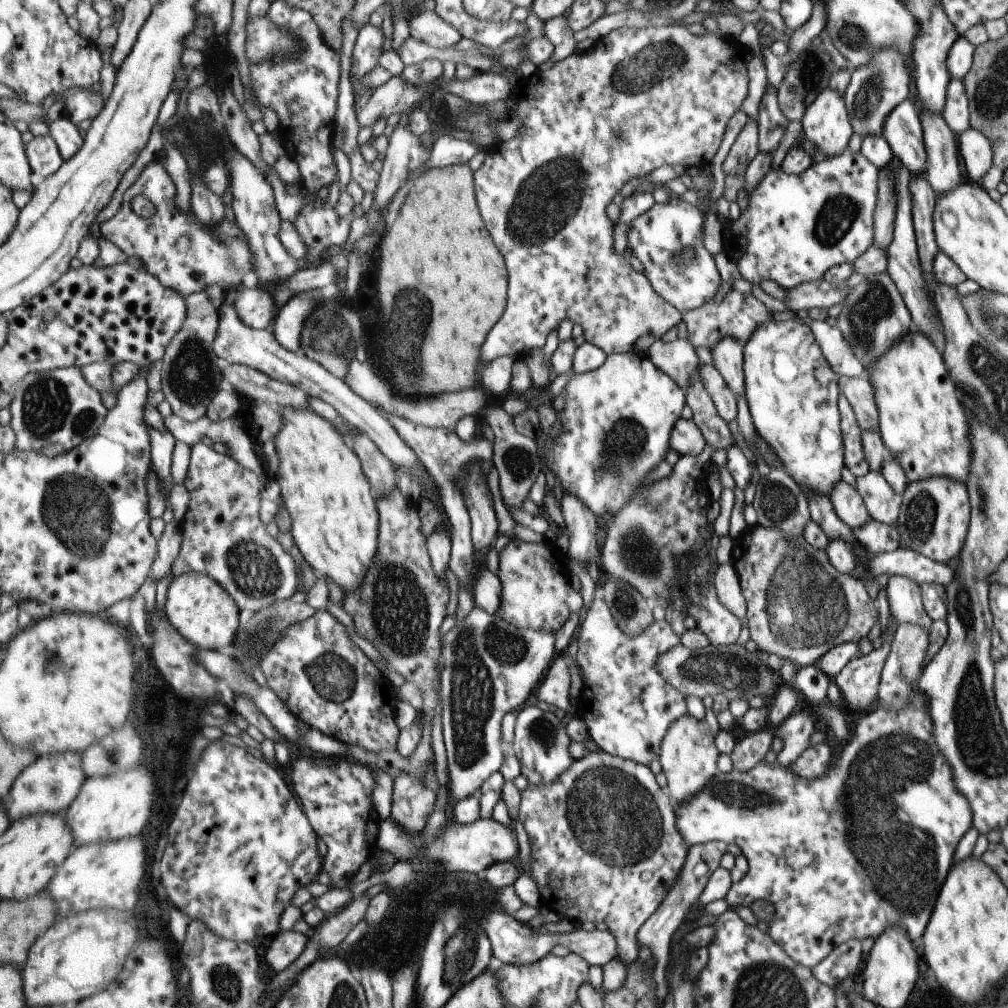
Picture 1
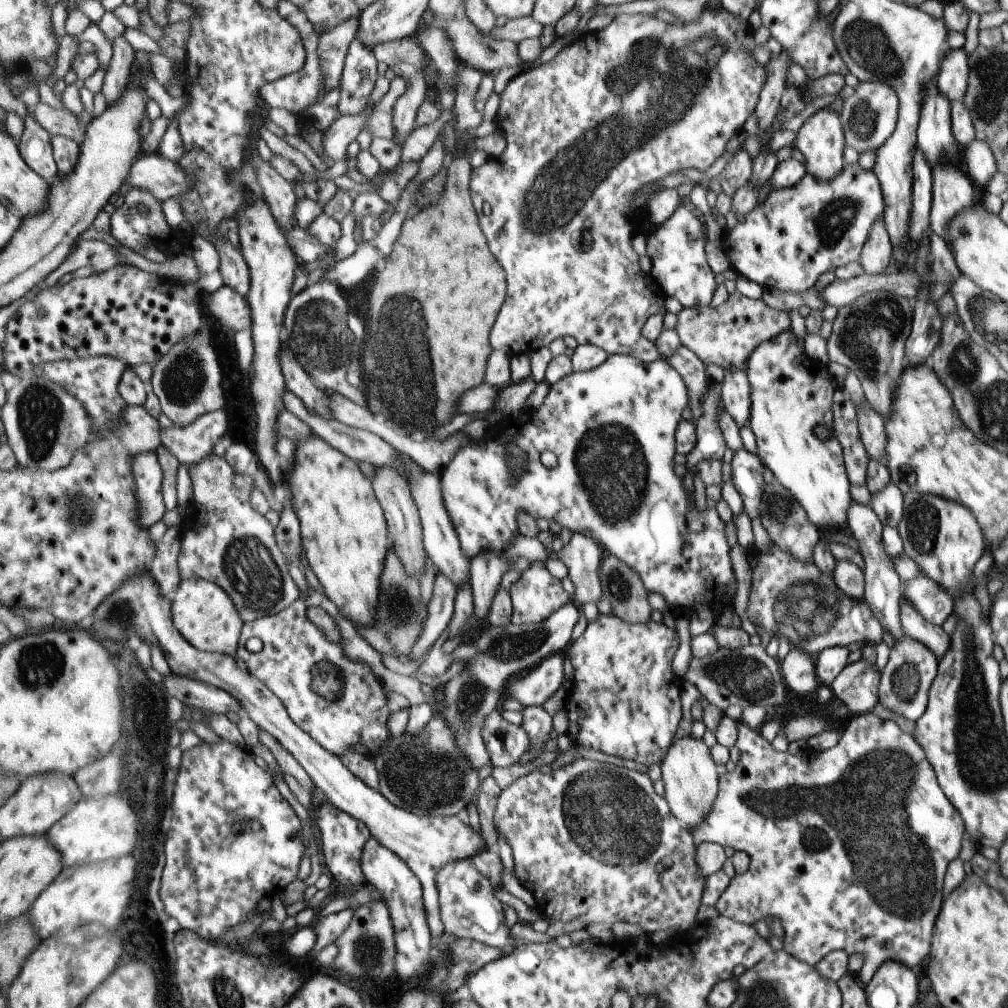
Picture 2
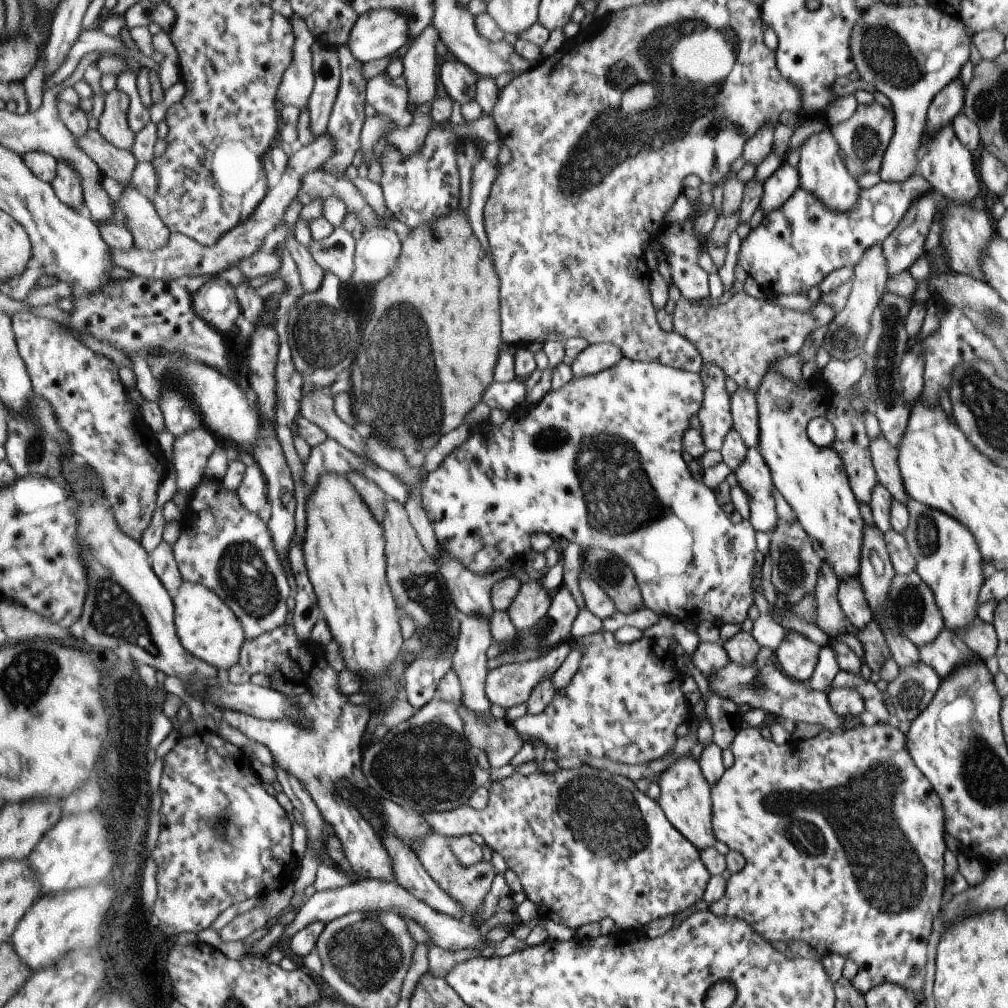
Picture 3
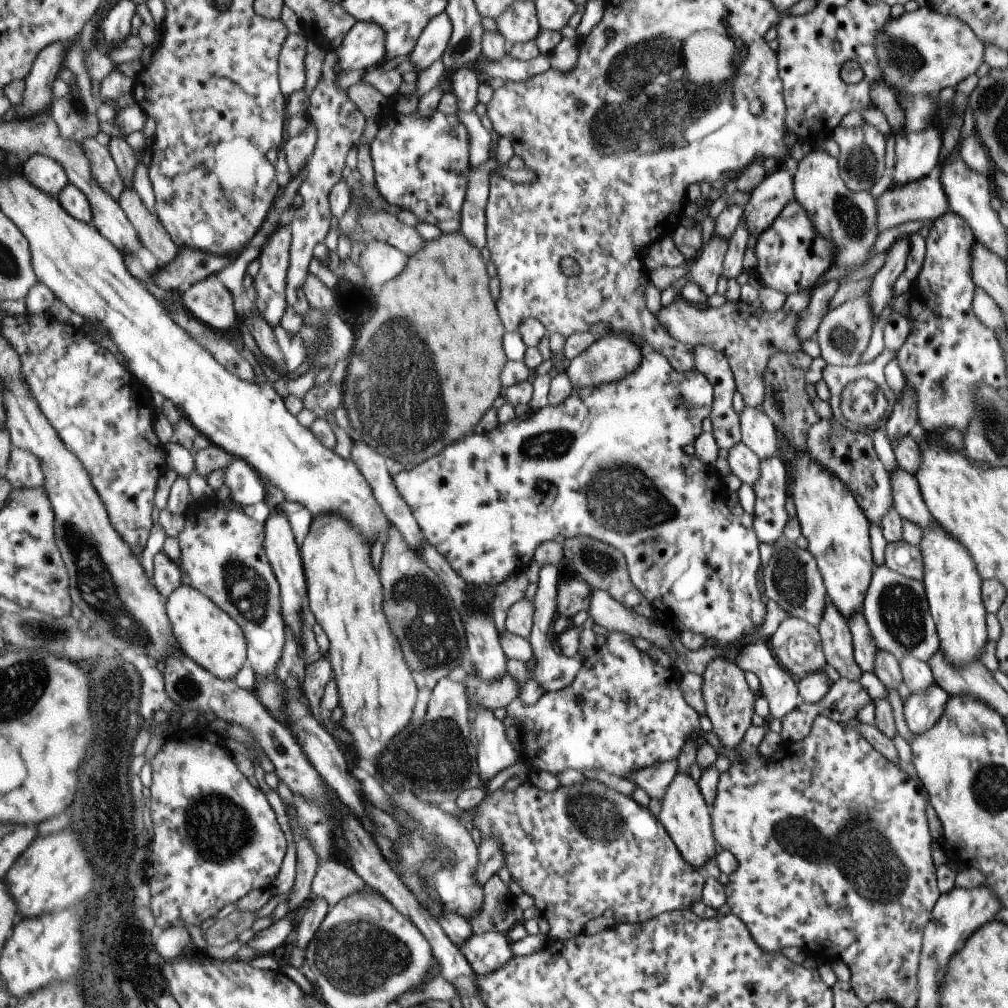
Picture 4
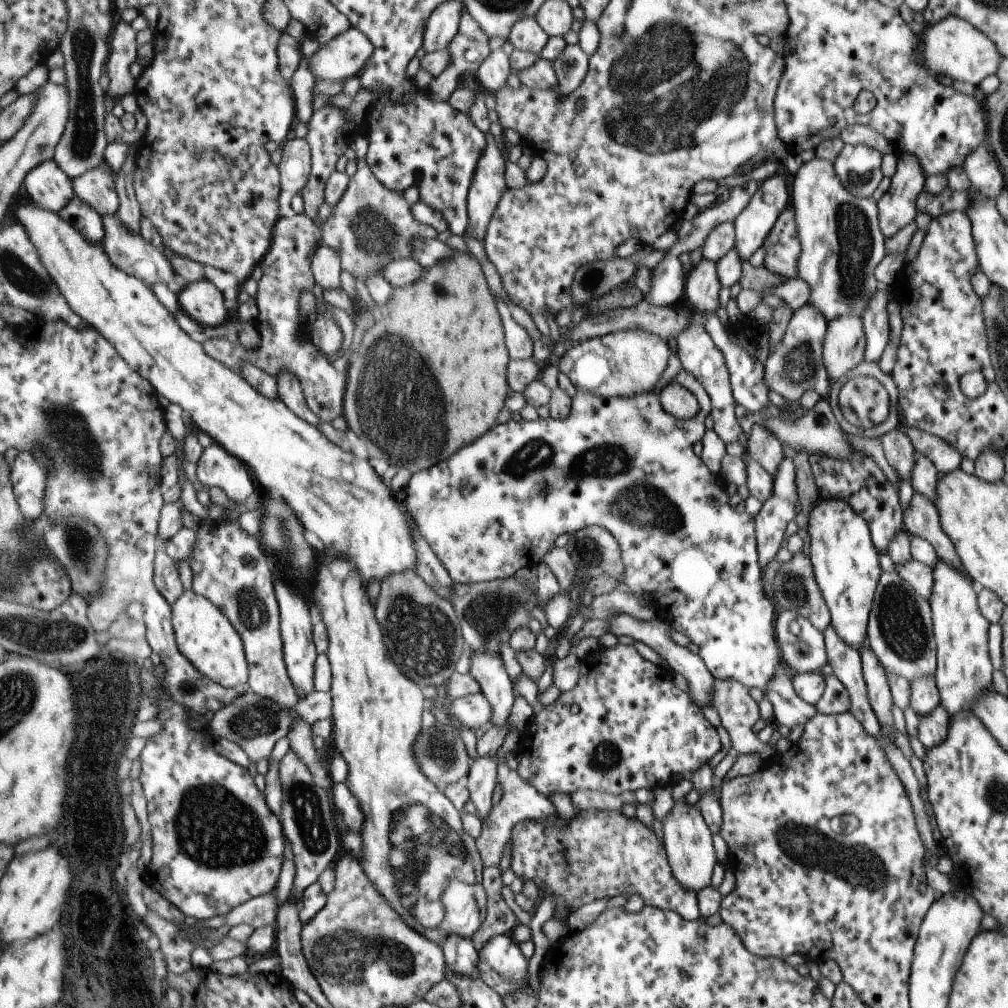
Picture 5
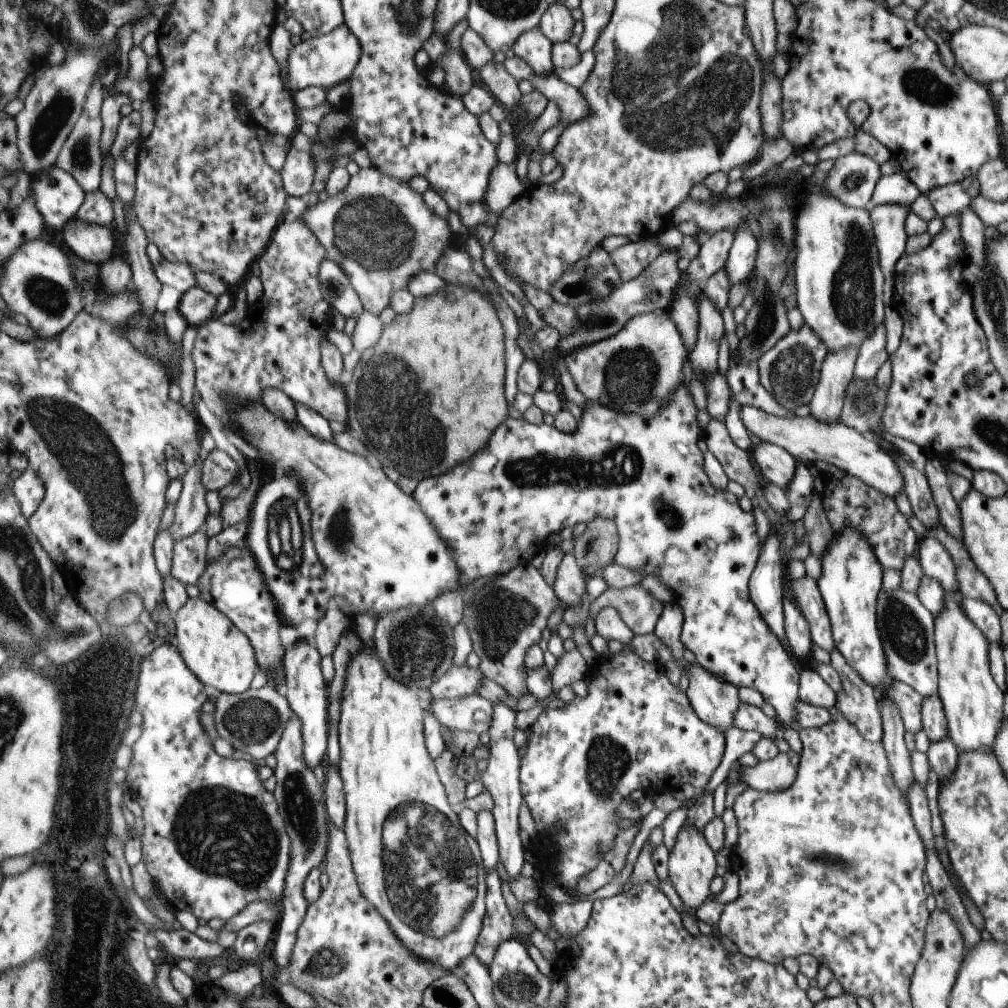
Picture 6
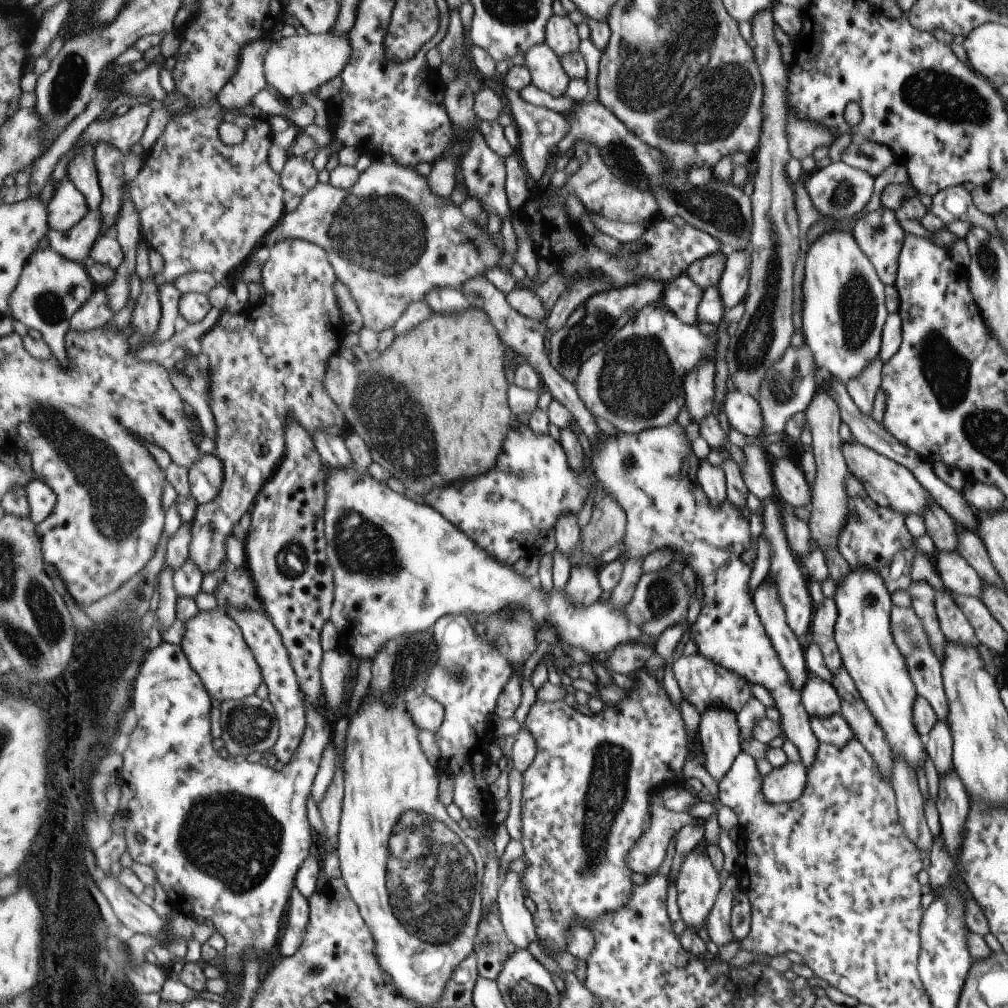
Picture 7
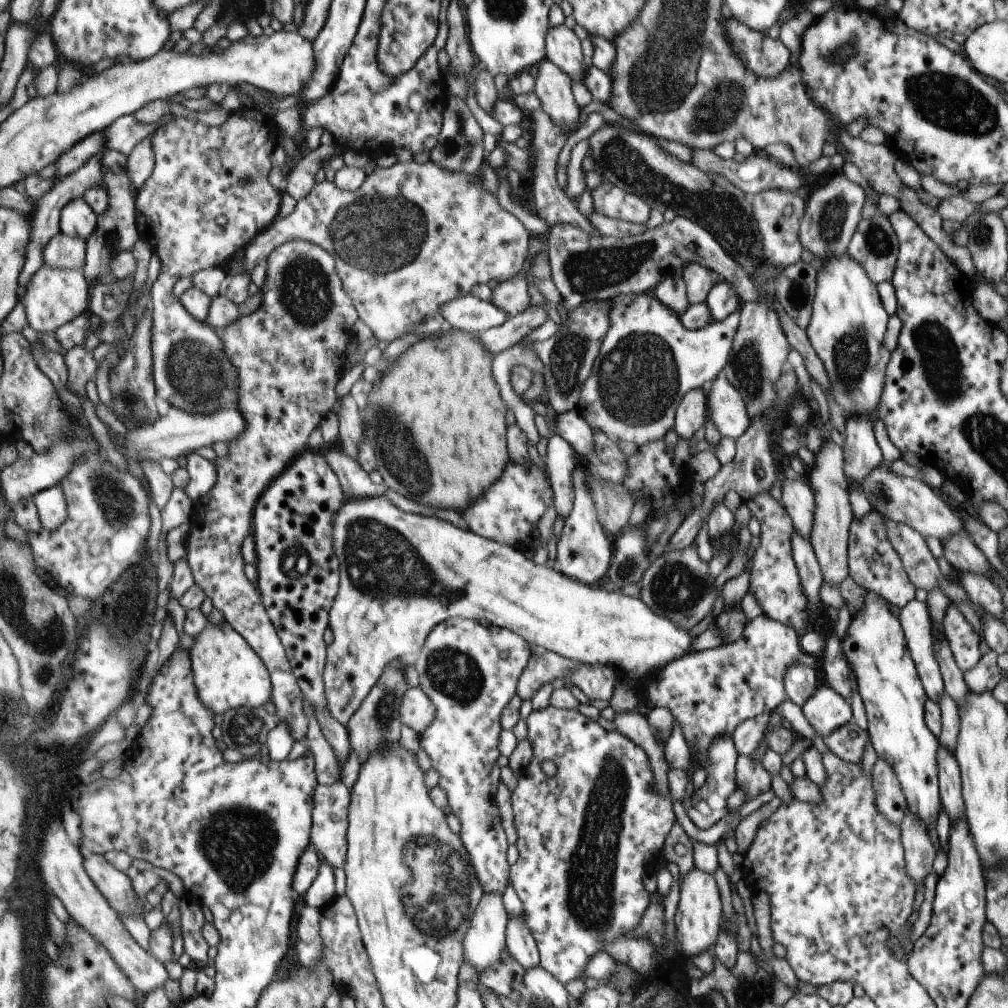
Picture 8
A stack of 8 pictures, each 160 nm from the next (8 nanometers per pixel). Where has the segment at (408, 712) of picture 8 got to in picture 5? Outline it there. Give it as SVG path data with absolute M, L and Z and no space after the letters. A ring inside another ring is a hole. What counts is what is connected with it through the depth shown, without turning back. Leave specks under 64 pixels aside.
M481 691L450 700L446 712L472 731L491 721L494 713L491 701Z

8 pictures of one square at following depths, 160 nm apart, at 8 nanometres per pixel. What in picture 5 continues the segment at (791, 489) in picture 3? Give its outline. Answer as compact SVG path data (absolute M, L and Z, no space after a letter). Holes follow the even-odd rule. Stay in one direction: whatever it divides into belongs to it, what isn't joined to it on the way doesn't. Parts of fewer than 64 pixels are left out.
M818 496L807 513L806 530L814 579L827 605L830 625L846 645L859 650L867 644L866 622L881 571L869 527L847 502Z

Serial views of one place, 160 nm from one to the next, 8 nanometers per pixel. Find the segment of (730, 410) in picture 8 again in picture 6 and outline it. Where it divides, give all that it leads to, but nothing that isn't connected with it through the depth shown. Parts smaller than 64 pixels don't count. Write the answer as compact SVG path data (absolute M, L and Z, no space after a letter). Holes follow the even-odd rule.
M740 407L739 416L743 426L757 436L763 443L773 443L786 450L797 462L806 463L823 461L839 468L843 472L862 480L881 494L893 497L902 491L903 481L895 461L882 446L863 438L856 430L835 421L828 423L807 416L777 416L766 413L757 407Z

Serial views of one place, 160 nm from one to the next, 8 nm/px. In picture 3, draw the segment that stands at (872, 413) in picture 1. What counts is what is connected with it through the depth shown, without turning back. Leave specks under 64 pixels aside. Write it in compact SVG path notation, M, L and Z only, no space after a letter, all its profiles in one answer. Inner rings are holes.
M879 435L869 439L868 449L878 482L885 487L893 499L906 506L906 500L909 498L903 490L901 477L898 473L896 448L889 444L883 435Z

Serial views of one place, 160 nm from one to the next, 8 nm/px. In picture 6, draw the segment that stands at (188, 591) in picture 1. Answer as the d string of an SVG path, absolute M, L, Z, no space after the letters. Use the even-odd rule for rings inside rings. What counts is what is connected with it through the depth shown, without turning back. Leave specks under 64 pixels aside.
M201 596L189 597L185 606L176 612L174 624L176 627L174 643L190 669L204 685L207 684L220 692L231 694L245 693L249 689L255 674L260 670L254 646L250 638L238 626L235 626L235 623L223 611L210 602L205 602Z

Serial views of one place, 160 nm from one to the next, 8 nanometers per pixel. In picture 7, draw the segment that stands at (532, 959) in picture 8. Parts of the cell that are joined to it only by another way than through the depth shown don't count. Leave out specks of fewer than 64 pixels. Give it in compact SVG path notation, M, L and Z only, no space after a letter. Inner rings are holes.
M513 870L508 871L499 891L497 904L507 936L519 949L526 949L533 940L538 941L535 917L527 910L525 897L522 876Z

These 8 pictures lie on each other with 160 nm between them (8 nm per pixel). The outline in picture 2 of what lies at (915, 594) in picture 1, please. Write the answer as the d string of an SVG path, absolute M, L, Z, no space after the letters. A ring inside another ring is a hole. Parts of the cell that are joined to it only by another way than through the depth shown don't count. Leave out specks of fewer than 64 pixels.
M903 597L899 602L899 624L904 635L921 643L936 658L941 658L950 645L949 637L940 625L928 623Z

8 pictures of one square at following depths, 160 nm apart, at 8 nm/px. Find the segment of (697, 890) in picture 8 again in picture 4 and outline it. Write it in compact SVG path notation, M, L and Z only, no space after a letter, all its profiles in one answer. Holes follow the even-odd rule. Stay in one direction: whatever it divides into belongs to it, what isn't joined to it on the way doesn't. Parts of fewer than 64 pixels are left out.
M675 773L669 786L661 798L661 810L656 815L666 831L678 847L679 854L688 862L688 865L701 869L702 866L715 854L715 839L710 825L709 807L702 797L698 783L695 783L687 773Z

